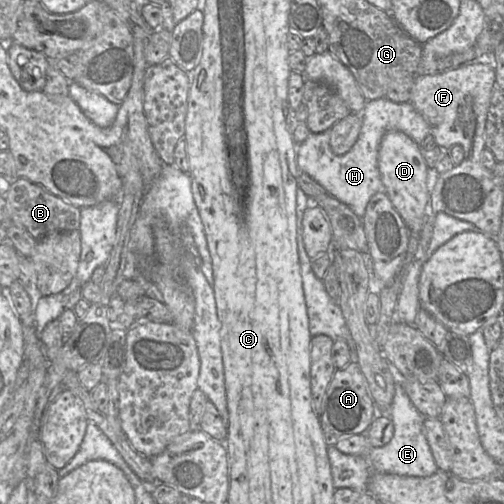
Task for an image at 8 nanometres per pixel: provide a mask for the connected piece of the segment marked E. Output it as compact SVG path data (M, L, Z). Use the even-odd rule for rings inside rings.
M401 378L396 381L395 395L389 409L387 411L378 411L378 415L388 415L393 422L394 435L390 442L382 447L371 448L365 455L344 454L334 445L328 446L327 453L335 489L351 488L368 492L368 482L374 473L429 477L438 471L425 435L425 428L423 425L425 417L411 402L400 379Z

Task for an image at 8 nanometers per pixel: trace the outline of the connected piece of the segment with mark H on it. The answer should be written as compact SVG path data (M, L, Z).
M383 97L367 101L361 114L363 122L360 134L346 154L338 156L331 150L330 129L320 133L310 132L306 140L297 145L296 163L300 171L323 186L327 193L348 205L358 217L363 218L370 198L384 191L378 168L378 152L384 135L390 131L401 131L420 145L430 131L423 116L410 102L396 103Z

